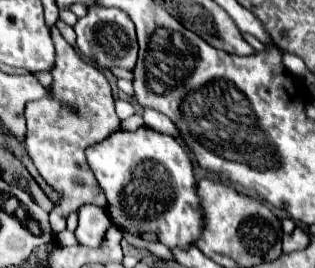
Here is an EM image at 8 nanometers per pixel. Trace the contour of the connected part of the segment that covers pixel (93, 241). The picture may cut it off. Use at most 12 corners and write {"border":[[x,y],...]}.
{"border":[[102,208],[78,210],[78,244],[100,246],[110,226]]}

